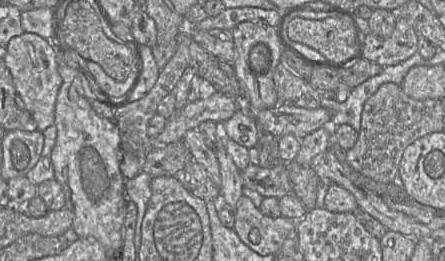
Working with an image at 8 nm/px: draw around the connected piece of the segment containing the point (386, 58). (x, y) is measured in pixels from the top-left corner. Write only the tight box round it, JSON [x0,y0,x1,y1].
[359,17,418,67]

